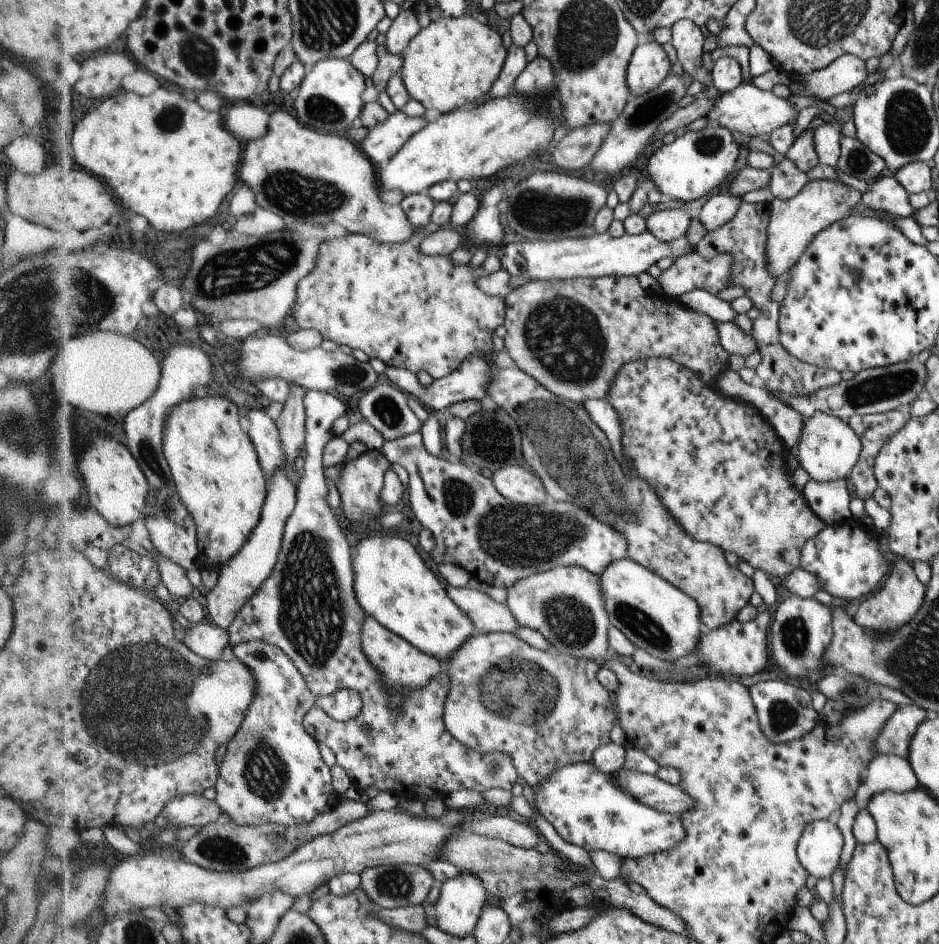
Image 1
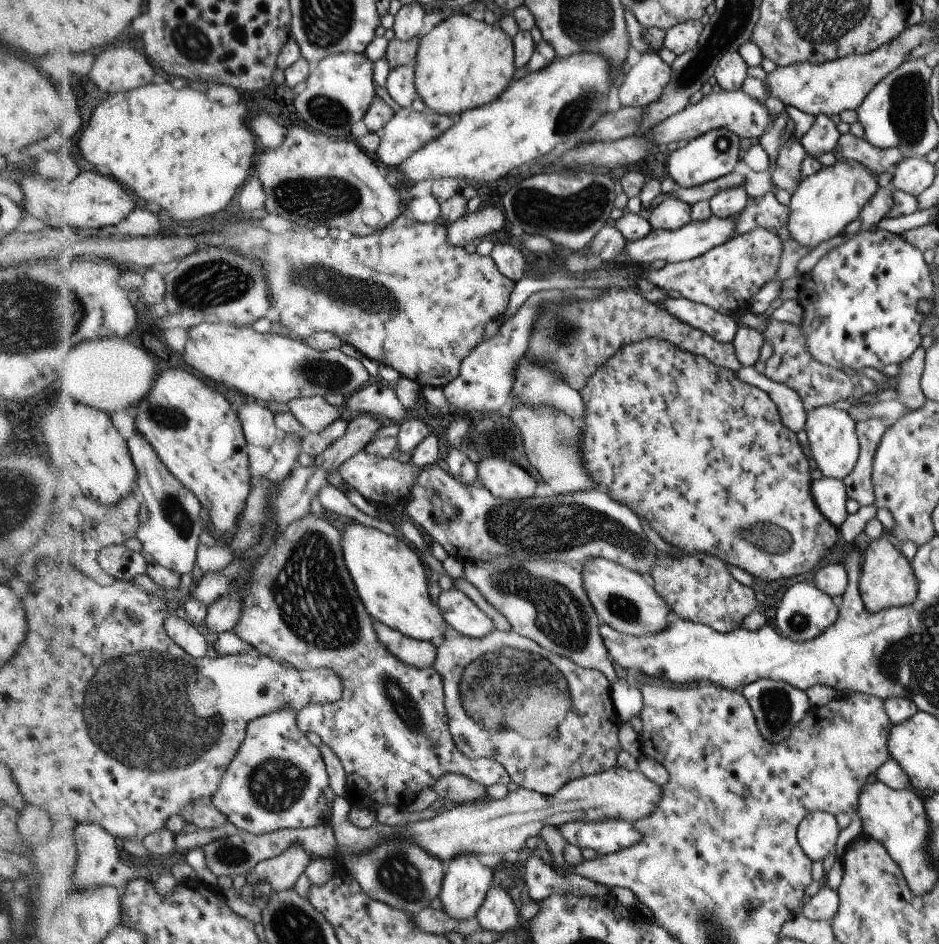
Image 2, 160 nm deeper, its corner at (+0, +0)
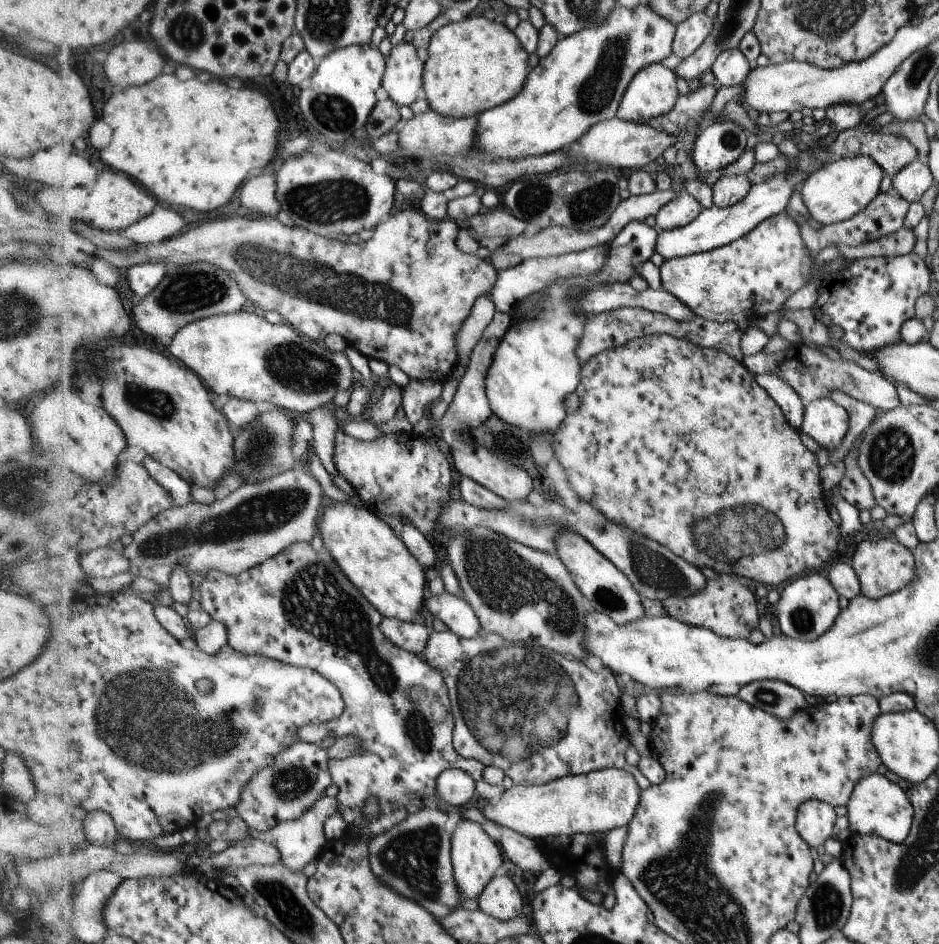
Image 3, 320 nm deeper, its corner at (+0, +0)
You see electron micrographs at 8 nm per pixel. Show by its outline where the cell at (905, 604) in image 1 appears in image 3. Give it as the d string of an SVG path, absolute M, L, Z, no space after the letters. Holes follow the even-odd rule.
M885 537L860 542L852 560L853 569L861 586L861 594L869 599L886 597L904 588L915 578L917 570L914 552L902 543Z

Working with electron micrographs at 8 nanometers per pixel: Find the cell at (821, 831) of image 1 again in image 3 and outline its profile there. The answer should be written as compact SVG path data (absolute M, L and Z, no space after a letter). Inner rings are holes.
M810 799L799 806L796 828L805 842L813 847L820 847L832 836L834 822L836 812L830 803Z

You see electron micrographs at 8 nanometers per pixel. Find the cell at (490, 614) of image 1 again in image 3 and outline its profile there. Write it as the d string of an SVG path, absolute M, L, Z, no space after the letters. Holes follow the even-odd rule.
M444 591L439 596L429 594L423 605L460 638L473 639L482 632L479 617L465 598Z

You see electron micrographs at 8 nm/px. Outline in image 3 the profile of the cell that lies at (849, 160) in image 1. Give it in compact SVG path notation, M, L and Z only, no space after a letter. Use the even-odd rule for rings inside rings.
M858 126L841 130L838 132L838 136L831 135L824 145L827 146L829 156L834 156L834 158L854 158L868 155L879 163L879 165L883 167L885 174L891 178L907 164L910 164L919 158L917 148L905 138L891 134L888 135L886 133L881 135L871 131L865 132Z

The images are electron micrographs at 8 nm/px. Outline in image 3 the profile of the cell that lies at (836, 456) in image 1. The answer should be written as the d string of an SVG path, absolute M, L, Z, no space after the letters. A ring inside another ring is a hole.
M824 397L806 405L800 432L813 438L823 449L837 449L850 428L850 412L834 399Z

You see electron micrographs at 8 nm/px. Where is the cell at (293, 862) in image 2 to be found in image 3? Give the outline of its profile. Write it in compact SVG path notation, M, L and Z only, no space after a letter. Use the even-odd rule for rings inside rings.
M325 794L314 805L309 806L300 818L280 822L276 828L270 828L270 830L250 828L250 835L269 844L274 844L282 852L281 863L286 864L292 870L303 871L304 866L308 866L309 862L316 862L318 855L327 843L324 836L324 822L336 814L338 814L336 798Z

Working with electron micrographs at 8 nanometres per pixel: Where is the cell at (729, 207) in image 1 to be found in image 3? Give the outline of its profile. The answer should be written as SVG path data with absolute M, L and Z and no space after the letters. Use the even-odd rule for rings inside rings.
M722 175L711 187L713 204L720 208L735 205L743 201L752 189L750 175Z

